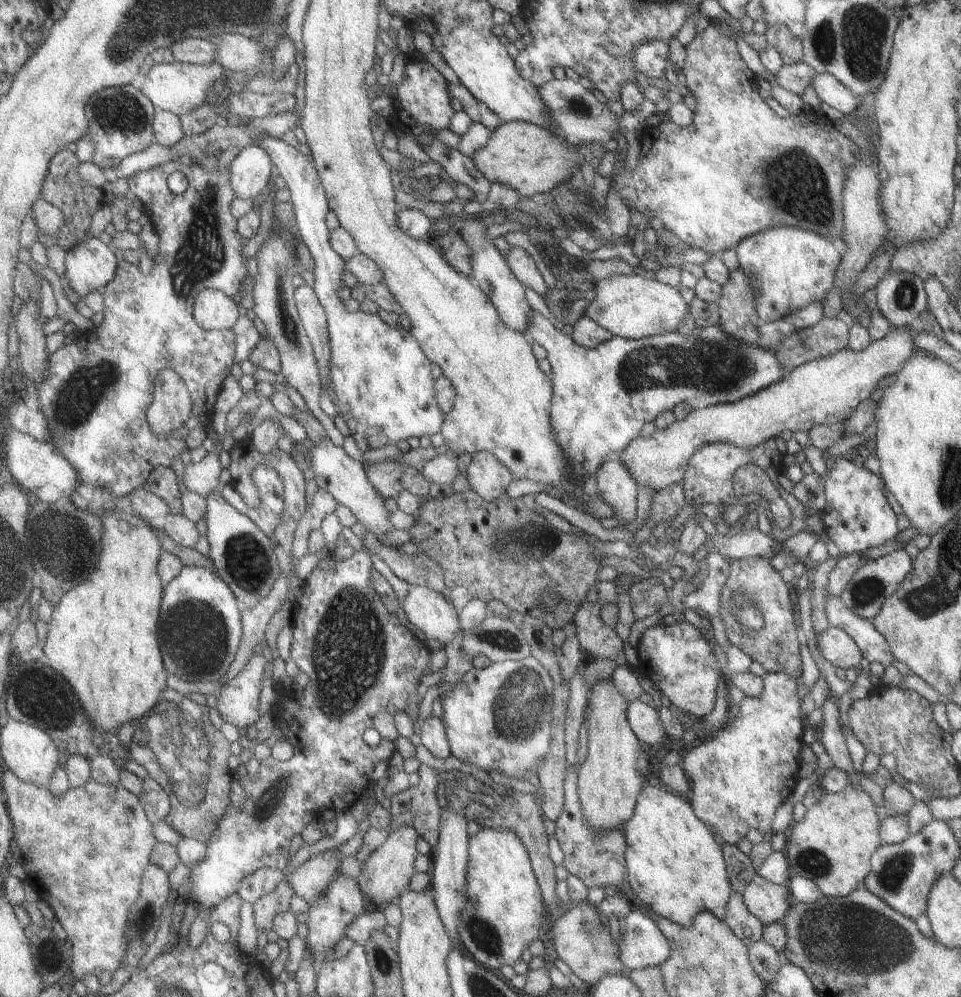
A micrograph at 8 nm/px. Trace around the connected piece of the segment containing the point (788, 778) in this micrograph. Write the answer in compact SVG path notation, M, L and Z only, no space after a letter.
M766 672L762 678L759 695L745 696L738 704L740 711L737 716L732 716L712 737L696 742L679 761L691 784L688 800L694 814L702 822L712 826L716 834L722 836L724 843L731 845L746 836L752 828L761 830L764 834L770 831L776 810L791 798L799 782L799 750L809 736L800 718L801 699L796 691L798 685L802 684L802 672L796 676L785 672Z

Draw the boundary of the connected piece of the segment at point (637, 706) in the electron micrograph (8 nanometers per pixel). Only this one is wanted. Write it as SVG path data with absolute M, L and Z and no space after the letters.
M638 699L629 703L625 712L626 722L635 732L636 738L655 747L660 744L664 736L658 708L657 705L647 705Z

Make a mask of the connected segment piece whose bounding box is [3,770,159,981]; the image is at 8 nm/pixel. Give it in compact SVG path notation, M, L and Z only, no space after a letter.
M9 770L3 776L6 787L7 800L10 803L10 814L13 816L15 829L17 830L17 839L22 848L22 865L27 871L26 882L29 883L40 895L40 900L50 904L56 914L56 921L59 926L66 927L70 932L70 938L74 941L74 964L72 970L77 980L83 981L88 974L96 974L97 971L116 971L121 967L129 949L128 927L130 924L130 915L133 906L140 898L144 887L144 878L148 872L153 858L153 852L159 840L155 834L155 824L150 820L149 812L141 799L135 792L127 789L121 782L112 785L110 783L101 783L96 779L92 780L83 787L74 787L65 794L57 796L50 788L41 787L37 784L25 781L14 771Z

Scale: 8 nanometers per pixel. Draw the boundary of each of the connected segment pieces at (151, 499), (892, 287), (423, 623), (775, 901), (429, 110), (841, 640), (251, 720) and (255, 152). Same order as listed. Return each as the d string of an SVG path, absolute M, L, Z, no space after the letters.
M143 487L131 492L132 507L138 516L147 520L155 529L164 528L168 516L173 512L172 507L164 497Z
M908 271L886 273L874 286L877 305L894 327L910 326L927 313L927 294L920 276Z
M428 584L411 585L404 601L404 611L410 622L426 634L427 640L437 640L446 645L460 632L464 634L460 610L452 599Z
M756 873L750 882L744 887L741 892L744 904L750 914L756 915L764 924L771 925L772 923L782 923L788 911L798 904L798 901L792 896L787 884L776 884L772 881L762 878Z
M422 54L422 56L424 56L424 58L415 58L406 64L406 73L397 90L395 103L398 107L405 110L412 119L415 119L421 124L425 124L428 127L435 127L436 129L449 128L448 126L452 124L452 118L456 116L456 110L454 110L454 106L452 106L454 97L451 91L451 84L446 80L446 77L444 78L444 74L429 61L428 54Z
M828 627L821 632L817 639L817 648L824 660L828 660L834 667L844 669L860 669L863 654L859 646L841 628Z
M256 654L246 668L222 689L216 706L221 716L237 728L250 728L256 724L260 713L260 694L263 693L264 672L269 654Z
M256 144L239 152L230 171L237 196L241 199L255 199L276 176L276 164L270 153Z

